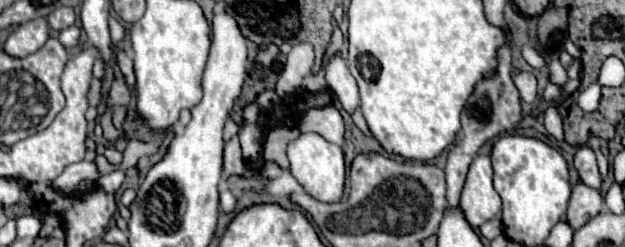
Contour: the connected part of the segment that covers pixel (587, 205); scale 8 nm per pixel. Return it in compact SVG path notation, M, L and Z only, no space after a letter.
M577 183L567 209L567 223L571 225L573 231L577 231L579 227L583 227L583 223L587 223L587 219L593 219L595 215L599 215L601 207L603 207L601 195L595 189L583 183Z

